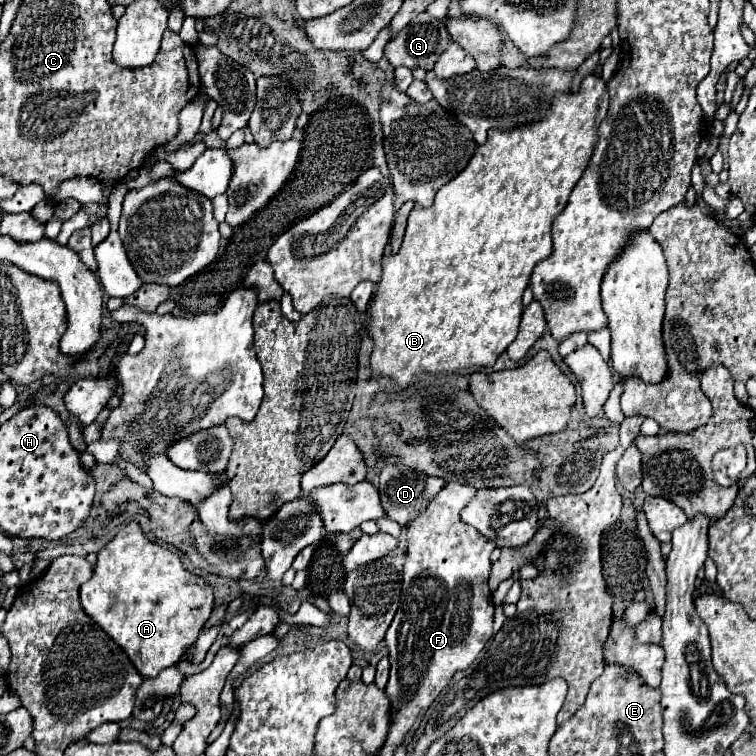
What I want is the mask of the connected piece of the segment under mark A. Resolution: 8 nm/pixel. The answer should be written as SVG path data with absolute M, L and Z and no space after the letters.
M130 521L102 551L98 551L94 575L80 587L80 605L84 613L124 649L144 677L156 677L162 669L182 659L184 651L196 643L200 629L210 617L212 601L212 587L202 577L186 571L176 553L150 541L138 521Z

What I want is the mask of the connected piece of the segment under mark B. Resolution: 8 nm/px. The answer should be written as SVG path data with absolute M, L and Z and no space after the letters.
M594 75L584 77L578 93L558 93L552 99L552 109L550 109L548 117L542 119L542 123L536 123L530 129L526 127L526 129L516 129L516 131L496 131L496 129L492 129L488 133L488 141L476 149L476 153L470 159L470 163L466 165L466 169L460 175L456 175L452 181L448 181L436 193L434 203L426 209L412 209L400 251L394 253L394 255L382 257L382 279L378 283L378 291L372 297L370 309L368 309L366 331L374 341L374 349L372 349L372 355L370 355L370 369L378 377L388 377L400 389L406 389L416 377L420 377L424 373L462 375L468 369L492 367L496 363L498 355L504 353L508 349L508 345L516 339L518 323L520 323L520 317L522 317L522 293L528 287L528 279L530 279L534 265L538 261L544 261L552 253L552 235L550 235L552 221L566 207L572 187L576 185L582 171L586 169L586 163L590 159L592 147L594 147L596 137L598 137L598 127L600 127L602 119L606 117L606 111L608 111L606 83L600 77L594 77Z

